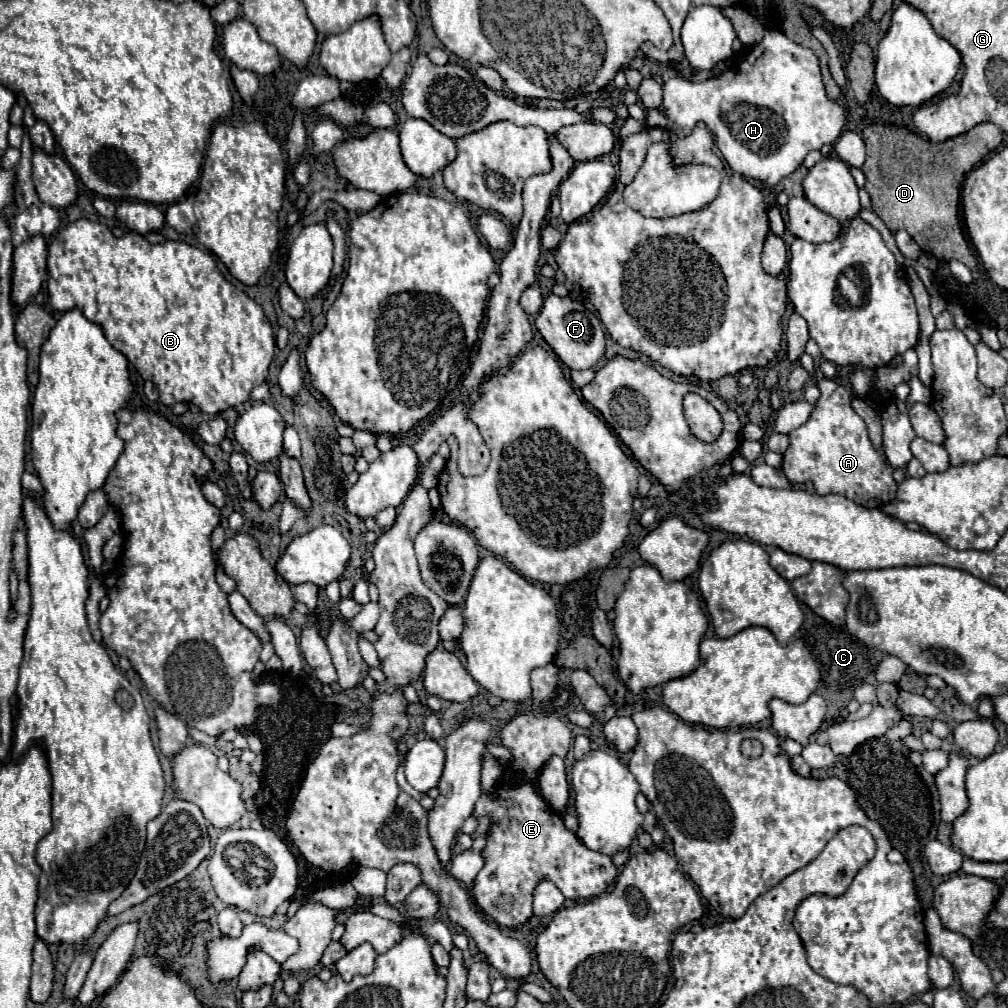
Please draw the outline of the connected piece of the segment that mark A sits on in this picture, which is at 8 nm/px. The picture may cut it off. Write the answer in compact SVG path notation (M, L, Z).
M822 378L818 382L818 388L820 388L820 400L816 402L816 408L814 408L810 420L788 434L790 448L784 454L784 464L782 464L784 474L788 476L788 480L792 484L812 482L816 494L820 494L820 496L840 494L840 496L846 496L846 498L850 498L852 502L856 502L864 508L880 508L882 504L890 502L896 496L896 490L898 490L898 484L892 478L894 468L886 460L884 448L872 446L870 436L868 436L868 428L866 428L864 420L852 410L850 392L844 386L840 386L834 380Z

